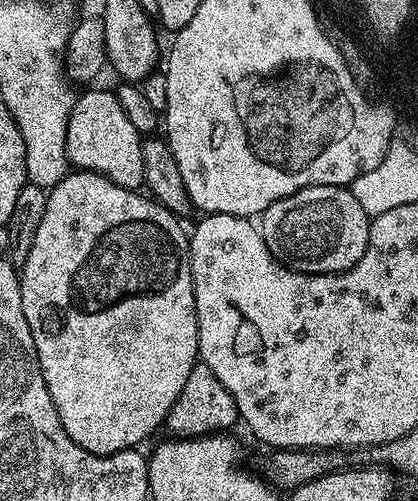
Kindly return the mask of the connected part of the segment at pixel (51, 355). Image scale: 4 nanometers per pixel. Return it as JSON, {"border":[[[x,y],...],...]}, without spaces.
{"border":[[[72,170],[56,187],[50,188],[45,205],[45,217],[41,217],[41,225],[37,225],[33,249],[29,249],[29,257],[19,277],[21,309],[25,313],[25,321],[29,321],[41,373],[45,377],[49,397],[53,397],[57,417],[61,417],[61,425],[74,443],[94,455],[112,455],[118,451],[138,448],[142,439],[149,438],[158,427],[162,428],[166,424],[169,409],[173,409],[173,401],[177,401],[182,387],[185,386],[185,380],[197,365],[199,326],[191,276],[189,235],[186,230],[183,232],[183,227],[179,223],[182,222],[176,216],[146,194],[125,189],[92,171]]]}

